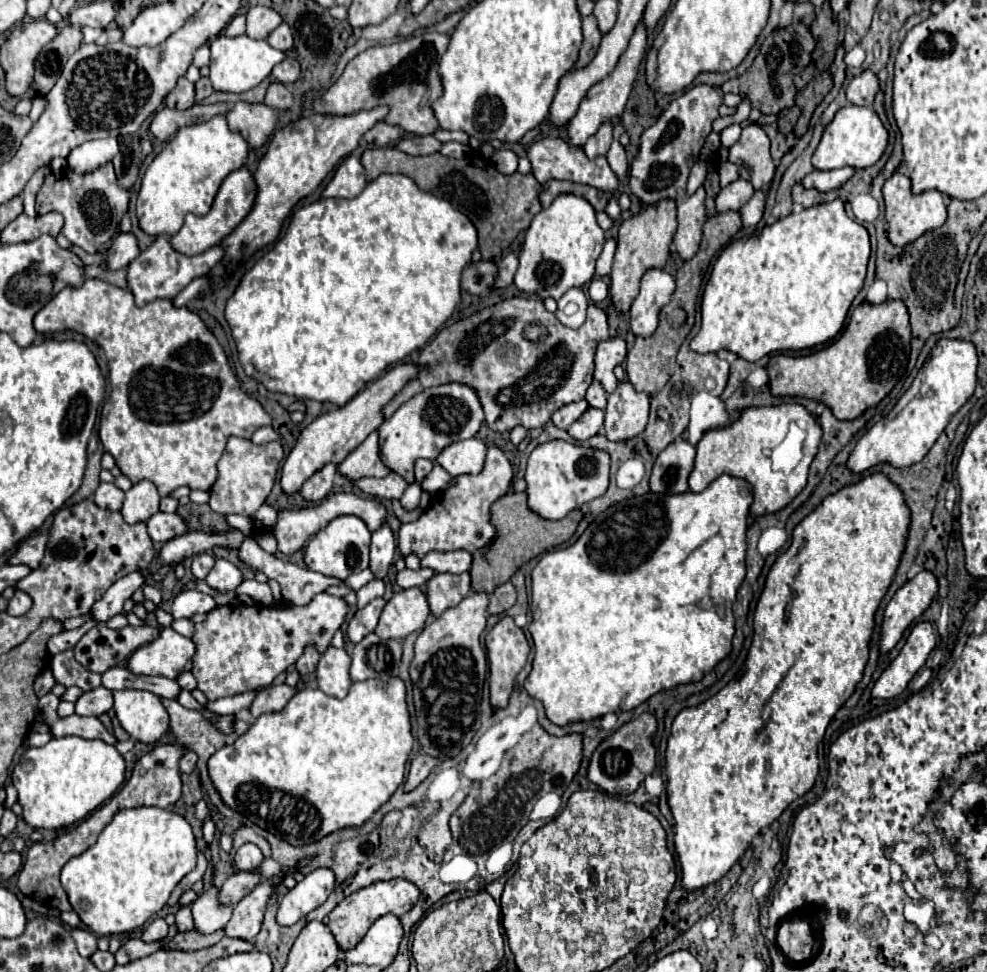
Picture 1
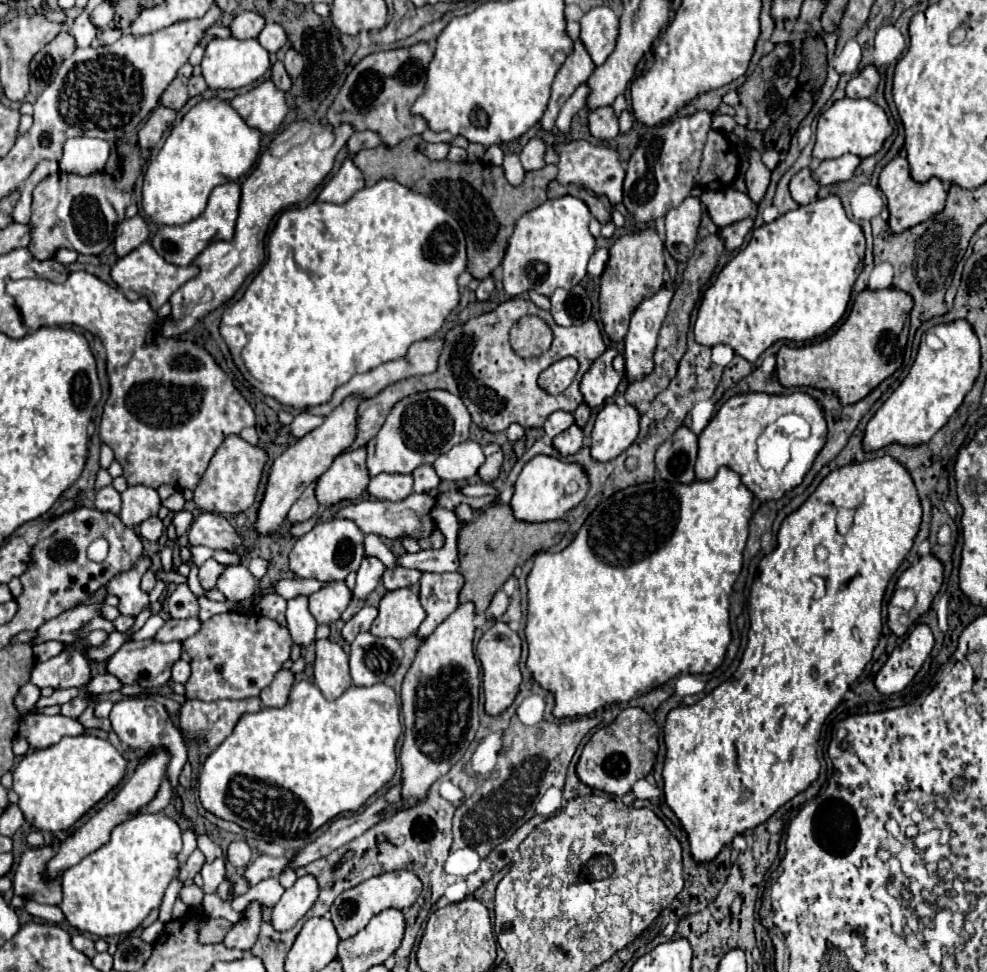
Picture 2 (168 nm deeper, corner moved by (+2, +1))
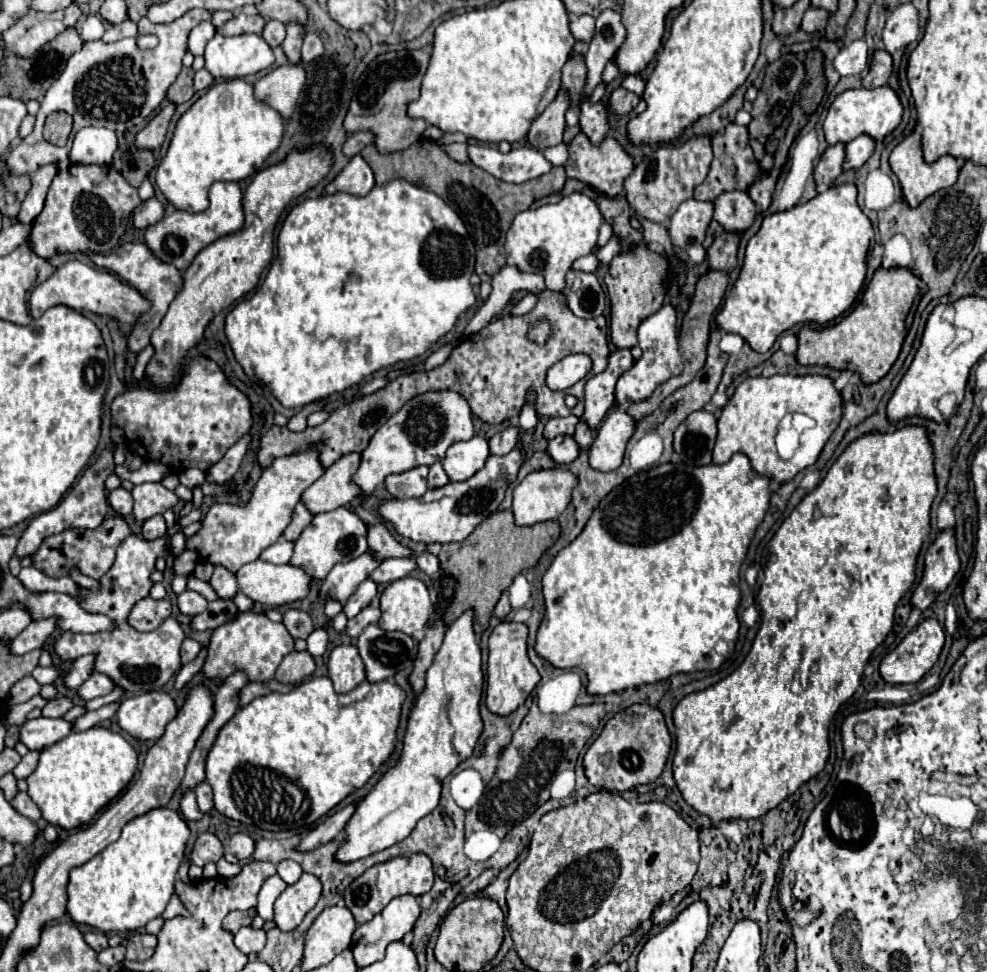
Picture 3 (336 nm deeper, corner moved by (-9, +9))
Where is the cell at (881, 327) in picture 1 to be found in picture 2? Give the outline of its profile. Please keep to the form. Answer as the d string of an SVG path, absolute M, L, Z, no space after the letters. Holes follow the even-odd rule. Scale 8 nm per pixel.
M896 288L886 290L864 290L856 296L854 306L846 318L846 322L824 342L802 346L802 348L790 348L782 346L776 354L776 376L782 386L794 388L794 386L812 386L820 390L832 390L838 394L840 404L856 404L864 400L880 382L884 382L888 376L892 376L902 366L904 348L908 342L908 316L912 310L912 298L906 292L900 292Z

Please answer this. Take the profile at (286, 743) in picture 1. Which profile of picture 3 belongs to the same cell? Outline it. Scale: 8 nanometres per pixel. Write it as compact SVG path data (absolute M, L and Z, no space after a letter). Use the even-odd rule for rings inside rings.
M327 676L309 678L309 680L301 682L295 690L291 690L287 694L269 692L267 696L259 696L259 698L251 700L247 706L237 710L239 716L235 712L235 716L219 730L217 740L215 740L213 748L209 750L209 754L205 758L205 776L207 776L207 782L213 788L213 798L215 798L217 812L227 816L227 818L231 818L231 820L237 820L237 822L243 822L243 824L253 824L253 826L259 826L263 830L279 832L279 830L305 830L305 828L309 828L317 818L327 814L331 808L335 808L345 796L349 796L353 790L365 786L367 780L385 764L385 760L389 758L389 754L395 748L395 732L397 732L397 726L399 726L403 700L405 700L405 692L397 684L387 682L387 680L377 682L377 684L371 684L371 682L365 680L355 690L351 690L347 694L337 694ZM269 770L273 770L273 772L277 772L281 776L269 776ZM295 792L299 792L303 796L295 796Z

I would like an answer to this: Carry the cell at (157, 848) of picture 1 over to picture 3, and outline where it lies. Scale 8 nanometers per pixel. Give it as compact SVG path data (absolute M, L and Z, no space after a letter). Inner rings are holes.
M155 808L131 820L119 840L83 866L71 870L67 912L73 922L87 924L101 932L127 932L141 930L149 920L161 916L173 896L173 884L187 840L189 828L175 810Z

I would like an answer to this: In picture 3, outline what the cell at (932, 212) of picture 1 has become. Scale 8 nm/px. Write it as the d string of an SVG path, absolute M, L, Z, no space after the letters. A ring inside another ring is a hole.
M919 130L911 132L909 136L905 136L905 138L893 148L893 152L891 152L891 156L889 156L889 164L891 164L891 170L895 172L895 176L899 178L899 184L901 184L901 188L903 188L903 196L905 196L905 200L909 202L911 208L919 206L927 196L935 194L937 190L949 188L951 184L955 184L957 174L959 174L959 164L957 164L957 160L955 160L953 156L949 156L949 154L941 156L939 160L935 160L935 162L931 162L931 164L927 164L927 162L923 160L923 154L921 154L921 134L919 134Z

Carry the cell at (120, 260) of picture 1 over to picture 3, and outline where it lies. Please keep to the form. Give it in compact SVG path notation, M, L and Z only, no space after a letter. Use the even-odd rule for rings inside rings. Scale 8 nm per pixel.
M157 198L141 202L139 208L133 212L133 224L135 228L147 228L147 224L155 224L155 220L161 220L165 214L163 204Z

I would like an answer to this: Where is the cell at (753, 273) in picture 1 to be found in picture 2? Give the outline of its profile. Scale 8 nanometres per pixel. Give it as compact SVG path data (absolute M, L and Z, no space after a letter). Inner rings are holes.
M838 196L818 198L812 204L782 214L770 224L762 224L754 230L746 248L742 248L720 272L716 272L706 288L694 324L696 342L710 348L726 344L732 346L738 356L748 362L756 362L758 356L778 340L804 342L824 336L846 312L852 286L862 270L864 248L864 232L860 224L846 216Z

